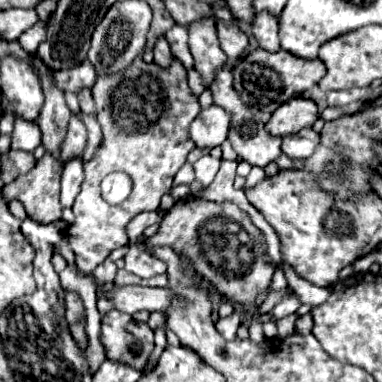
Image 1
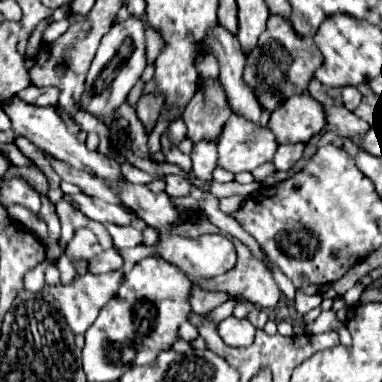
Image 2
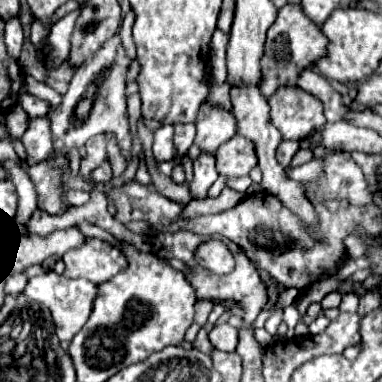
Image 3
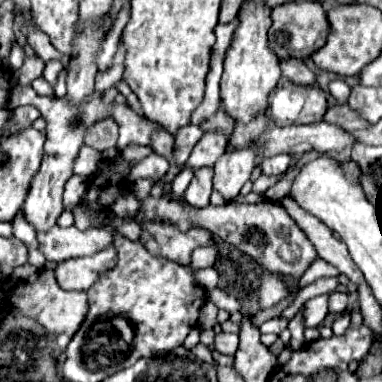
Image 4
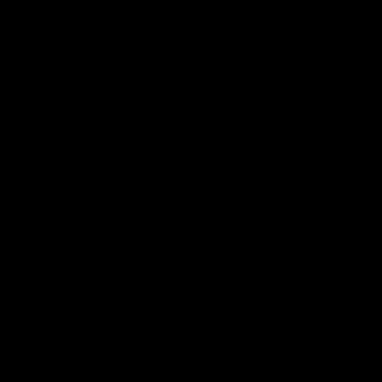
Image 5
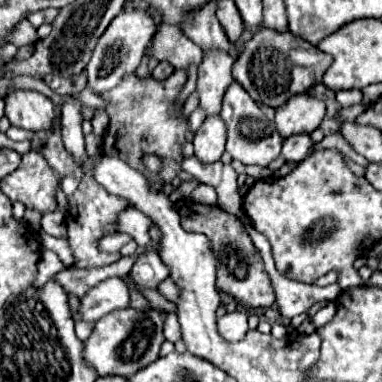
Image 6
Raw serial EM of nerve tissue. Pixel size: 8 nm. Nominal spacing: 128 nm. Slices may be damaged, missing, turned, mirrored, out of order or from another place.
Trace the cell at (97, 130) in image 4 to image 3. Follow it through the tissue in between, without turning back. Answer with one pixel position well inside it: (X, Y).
(96, 148)

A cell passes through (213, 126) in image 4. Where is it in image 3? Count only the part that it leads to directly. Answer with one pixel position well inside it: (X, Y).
(219, 95)

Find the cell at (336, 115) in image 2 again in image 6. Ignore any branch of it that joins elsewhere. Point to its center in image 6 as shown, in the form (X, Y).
(365, 139)

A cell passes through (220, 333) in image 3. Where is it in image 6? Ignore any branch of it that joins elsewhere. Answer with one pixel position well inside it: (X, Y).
(233, 327)

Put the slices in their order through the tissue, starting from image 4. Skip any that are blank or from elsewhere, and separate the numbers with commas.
4, 3, 2, 6, 1

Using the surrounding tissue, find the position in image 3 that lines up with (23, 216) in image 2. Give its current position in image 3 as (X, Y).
(24, 220)

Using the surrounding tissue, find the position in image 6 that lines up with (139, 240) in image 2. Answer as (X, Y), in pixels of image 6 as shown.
(142, 244)

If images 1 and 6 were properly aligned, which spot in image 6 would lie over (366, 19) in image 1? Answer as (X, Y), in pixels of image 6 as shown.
(367, 15)

